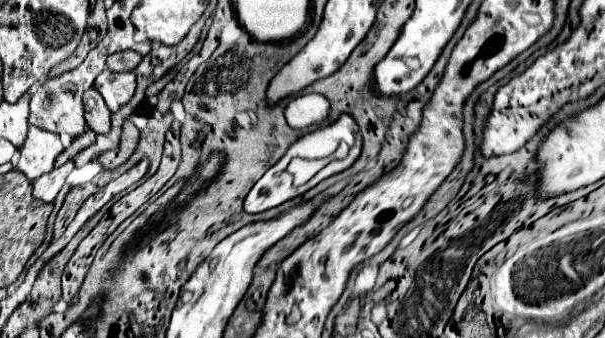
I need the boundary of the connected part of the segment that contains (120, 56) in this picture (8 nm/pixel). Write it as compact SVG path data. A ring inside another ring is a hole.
M124 50L124 52L116 52L116 54L108 56L108 68L114 72L136 70L140 60L142 60L142 54L134 52L134 50Z

